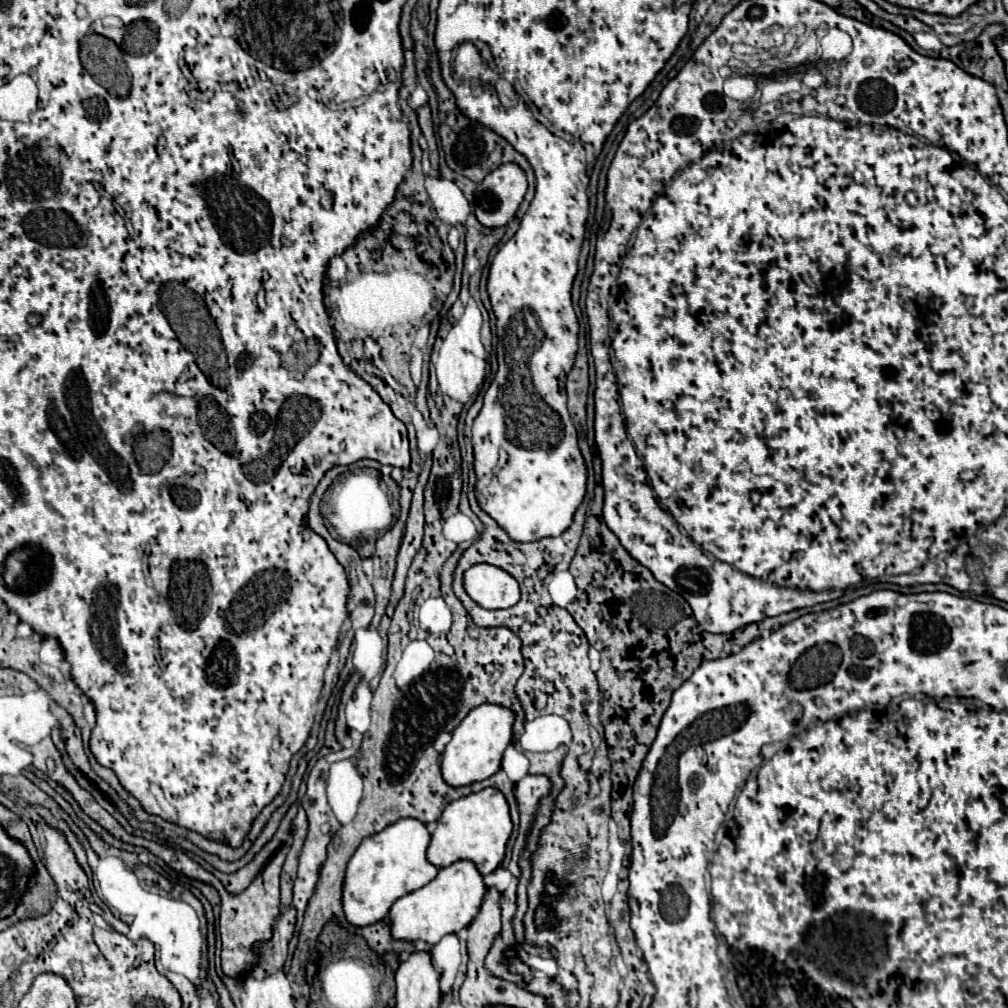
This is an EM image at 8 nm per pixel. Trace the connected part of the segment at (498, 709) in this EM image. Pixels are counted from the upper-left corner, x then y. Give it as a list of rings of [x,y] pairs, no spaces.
[[[481,704],[473,708],[463,722],[453,730],[451,742],[443,750],[441,774],[449,786],[467,786],[477,780],[493,776],[501,768],[503,752],[513,740],[513,722],[515,714],[497,704]]]

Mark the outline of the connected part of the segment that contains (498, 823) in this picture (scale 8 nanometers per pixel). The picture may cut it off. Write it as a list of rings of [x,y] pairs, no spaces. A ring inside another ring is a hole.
[[[485,788],[451,802],[443,810],[437,828],[431,834],[427,858],[437,868],[445,868],[457,860],[471,860],[477,864],[481,874],[489,874],[501,864],[511,834],[513,822],[503,792],[497,788]]]

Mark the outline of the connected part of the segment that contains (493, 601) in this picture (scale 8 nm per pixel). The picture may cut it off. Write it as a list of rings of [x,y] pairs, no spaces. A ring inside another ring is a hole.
[[[491,564],[471,566],[465,572],[463,584],[467,594],[487,610],[511,608],[519,602],[519,586],[515,578]]]

